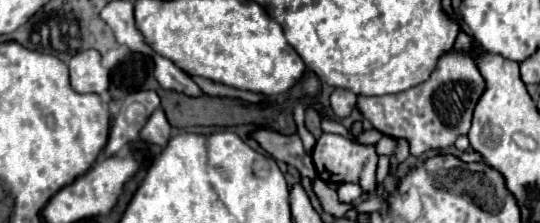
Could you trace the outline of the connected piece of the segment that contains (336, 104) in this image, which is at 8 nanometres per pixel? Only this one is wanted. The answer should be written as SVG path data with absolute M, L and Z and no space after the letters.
M336 88L330 96L330 108L334 112L336 118L346 118L350 116L352 108L356 106L356 94L348 92L348 90L342 90L342 88Z

